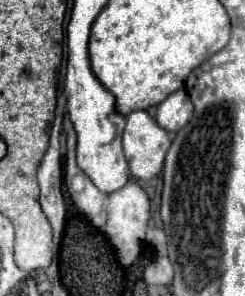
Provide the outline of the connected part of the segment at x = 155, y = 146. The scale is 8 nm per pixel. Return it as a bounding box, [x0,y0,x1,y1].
[123,110,169,178]

